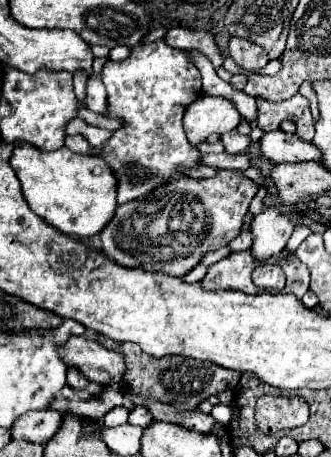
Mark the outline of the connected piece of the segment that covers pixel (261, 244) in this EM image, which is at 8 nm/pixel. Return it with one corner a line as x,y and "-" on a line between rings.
265,209
251,221
253,245
251,255
257,261
267,261
281,253
293,233
293,223
277,209

